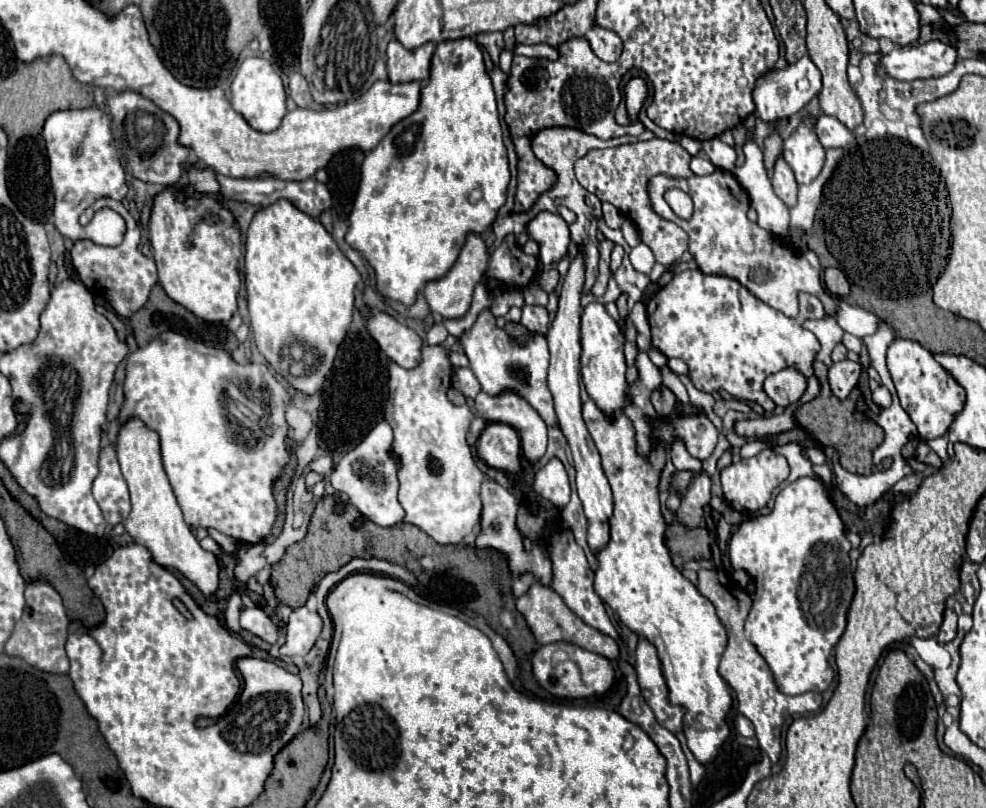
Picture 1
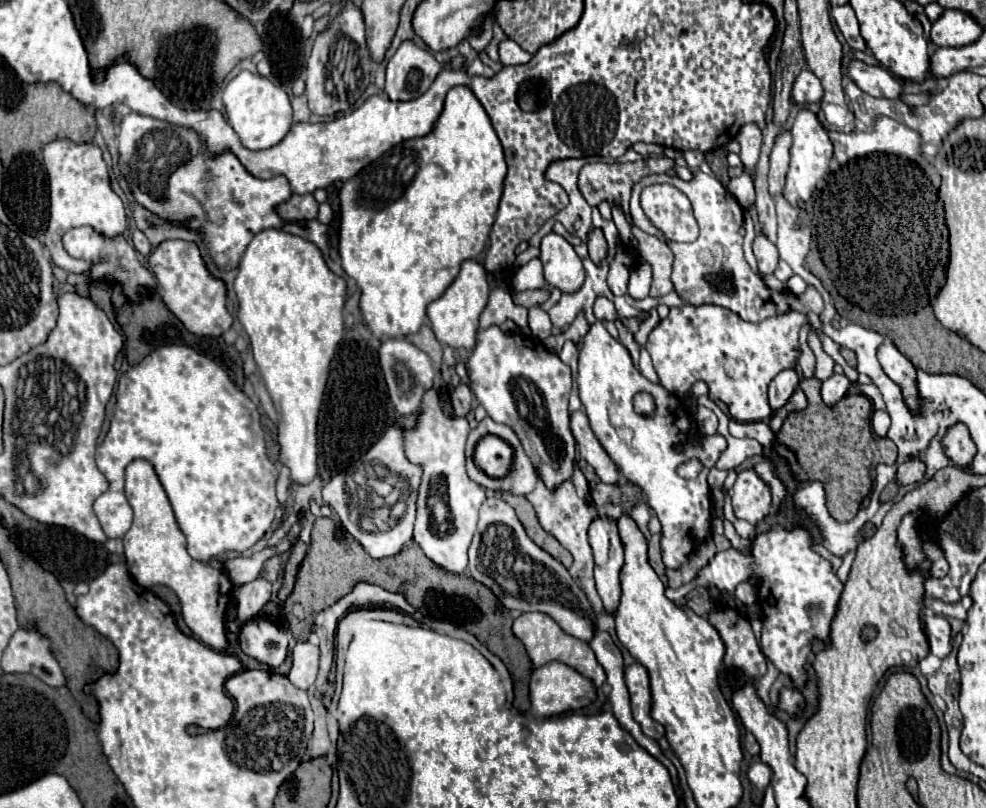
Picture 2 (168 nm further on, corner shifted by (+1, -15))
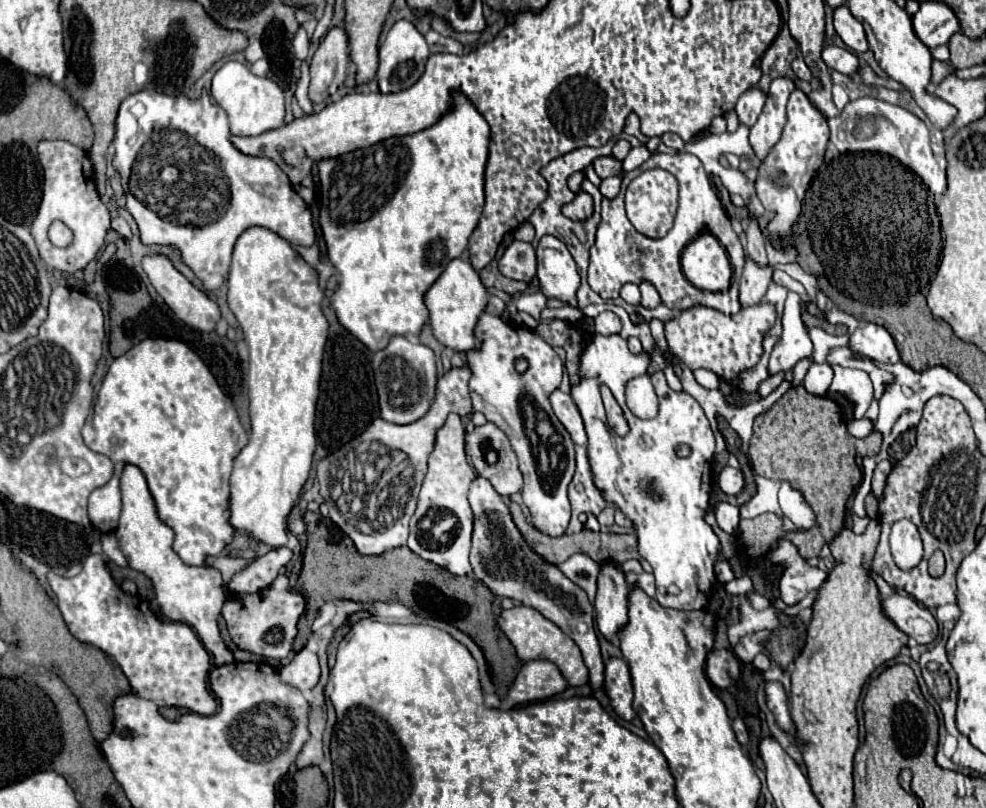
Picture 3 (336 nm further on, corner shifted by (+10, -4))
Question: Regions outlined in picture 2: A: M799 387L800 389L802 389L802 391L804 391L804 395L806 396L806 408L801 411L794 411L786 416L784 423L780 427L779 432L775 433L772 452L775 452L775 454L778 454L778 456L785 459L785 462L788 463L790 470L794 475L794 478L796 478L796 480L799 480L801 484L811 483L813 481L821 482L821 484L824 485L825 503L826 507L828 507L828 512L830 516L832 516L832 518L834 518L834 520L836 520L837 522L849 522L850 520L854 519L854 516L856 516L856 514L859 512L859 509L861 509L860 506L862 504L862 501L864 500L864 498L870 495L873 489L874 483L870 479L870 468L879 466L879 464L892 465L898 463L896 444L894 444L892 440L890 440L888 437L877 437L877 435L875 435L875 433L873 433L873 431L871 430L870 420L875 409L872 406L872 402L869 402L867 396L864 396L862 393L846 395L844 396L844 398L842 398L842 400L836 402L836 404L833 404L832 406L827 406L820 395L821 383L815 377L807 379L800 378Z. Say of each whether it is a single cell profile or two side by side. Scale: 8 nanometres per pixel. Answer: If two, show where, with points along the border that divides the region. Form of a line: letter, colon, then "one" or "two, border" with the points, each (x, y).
A: one

